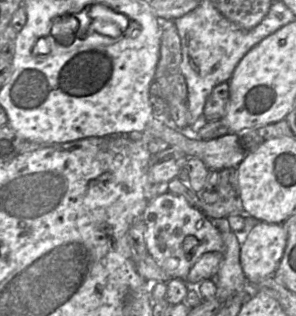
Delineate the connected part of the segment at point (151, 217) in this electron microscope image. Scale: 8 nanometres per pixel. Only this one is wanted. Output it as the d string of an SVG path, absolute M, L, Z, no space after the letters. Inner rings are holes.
M164 192L152 199L142 213L148 253L171 278L198 283L216 276L224 248L221 232L200 209L182 196Z

